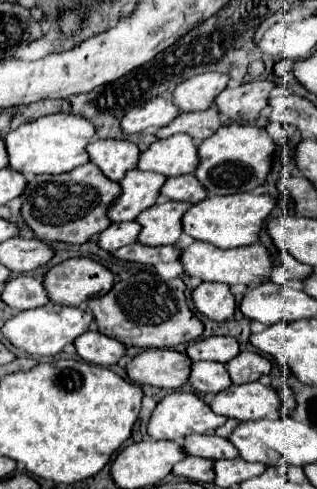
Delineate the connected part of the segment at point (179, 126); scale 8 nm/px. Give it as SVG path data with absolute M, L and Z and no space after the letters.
M215 106L203 110L203 112L183 112L179 114L171 124L163 126L157 132L157 138L169 138L177 132L185 132L193 138L193 142L197 144L203 142L205 138L209 138L211 134L215 134L215 130L221 126L219 122L219 112Z

